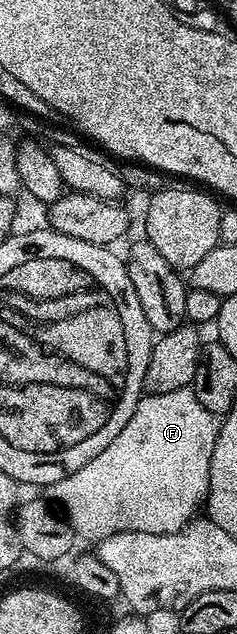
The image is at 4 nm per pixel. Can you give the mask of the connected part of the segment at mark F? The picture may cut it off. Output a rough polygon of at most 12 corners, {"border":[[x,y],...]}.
{"border":[[143,396],[51,487],[74,535],[179,532],[206,505],[221,418]]}

